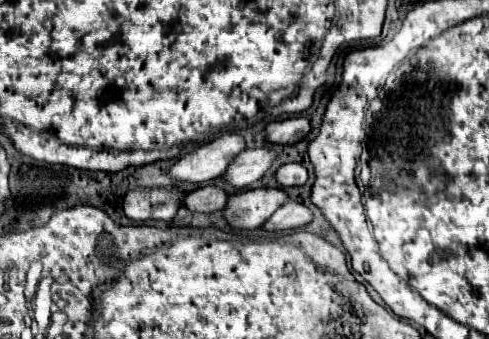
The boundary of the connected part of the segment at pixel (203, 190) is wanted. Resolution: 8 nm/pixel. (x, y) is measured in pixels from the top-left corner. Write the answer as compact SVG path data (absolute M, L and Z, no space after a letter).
M207 185L207 187L199 187L195 191L185 193L183 197L183 207L189 209L191 213L215 213L221 211L225 207L227 201L227 193L221 187L215 185Z

